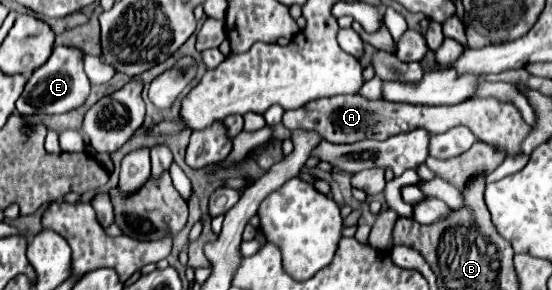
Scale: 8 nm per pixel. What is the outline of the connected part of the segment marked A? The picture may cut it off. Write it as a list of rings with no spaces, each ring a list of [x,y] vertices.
[[[336,95],[324,97],[302,105],[300,109],[284,111],[282,123],[292,129],[312,129],[318,131],[330,143],[356,143],[364,139],[388,139],[396,133],[406,133],[412,129],[428,129],[430,133],[444,133],[456,125],[466,125],[470,131],[486,143],[506,149],[508,155],[520,153],[520,143],[528,135],[530,127],[524,123],[520,111],[510,103],[500,103],[496,99],[468,99],[456,105],[408,105],[390,101],[370,101],[360,95]]]

